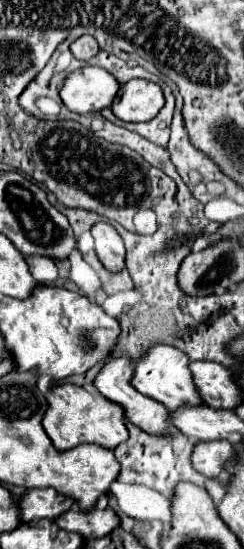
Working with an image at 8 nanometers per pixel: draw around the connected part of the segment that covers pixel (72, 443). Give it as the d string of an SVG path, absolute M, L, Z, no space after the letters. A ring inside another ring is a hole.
M56 384L46 394L48 410L44 416L44 430L50 436L56 450L70 450L84 442L98 444L102 448L114 450L118 444L128 440L128 428L124 424L124 408L100 394L90 394L86 388L76 384Z

